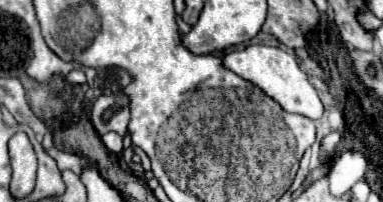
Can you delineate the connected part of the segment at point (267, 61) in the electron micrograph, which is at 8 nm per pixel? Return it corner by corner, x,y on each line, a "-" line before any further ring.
251,44
243,50
233,50
223,56
225,68
231,72
239,74
241,78
253,82
257,88
261,88
269,98
273,98
285,112
301,114
307,118
321,118
323,114
323,104
317,96
317,90
309,84
307,74
299,68
297,60
275,46
263,46
263,44

